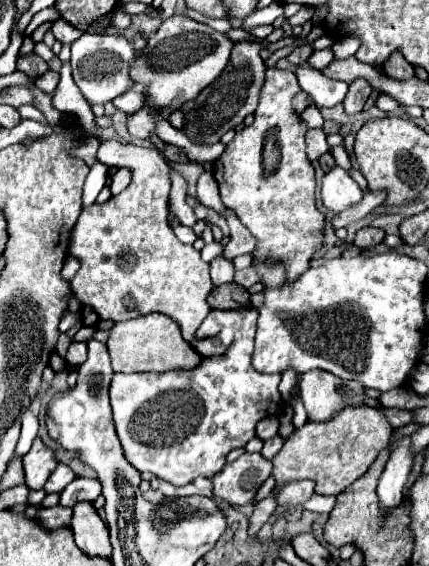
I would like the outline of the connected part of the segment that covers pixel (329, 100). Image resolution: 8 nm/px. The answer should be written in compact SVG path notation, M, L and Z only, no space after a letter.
M297 67L295 71L301 90L306 91L318 107L334 107L344 101L348 85L332 81L319 70L311 67Z

